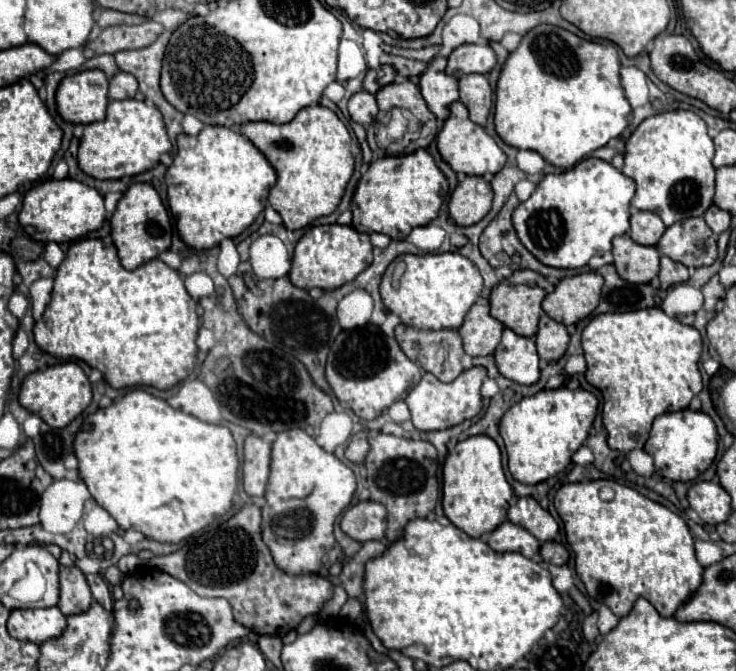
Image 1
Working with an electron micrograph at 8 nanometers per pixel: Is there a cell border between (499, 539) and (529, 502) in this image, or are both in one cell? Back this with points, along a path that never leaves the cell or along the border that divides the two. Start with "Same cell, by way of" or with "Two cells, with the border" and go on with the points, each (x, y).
Two cells, with the border (508, 520), (515, 523), (515, 525), (523, 526), (523, 529), (527, 529), (540, 543)

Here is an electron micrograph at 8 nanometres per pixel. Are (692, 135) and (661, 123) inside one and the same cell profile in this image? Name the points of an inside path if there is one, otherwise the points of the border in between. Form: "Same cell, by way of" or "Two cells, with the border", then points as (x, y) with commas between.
Same cell, by way of (675, 137)

